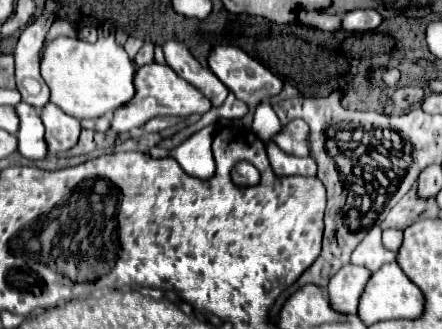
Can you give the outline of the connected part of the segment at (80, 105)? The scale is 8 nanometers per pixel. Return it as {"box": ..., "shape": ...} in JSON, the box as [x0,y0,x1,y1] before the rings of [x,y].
{"box":[42,23,134,119],"shape":[[[104,23],[98,31],[98,43],[86,43],[76,37],[56,37],[46,43],[42,57],[42,77],[52,97],[64,113],[76,119],[96,119],[112,113],[134,97],[134,67],[122,45],[114,39],[114,23]]]}

